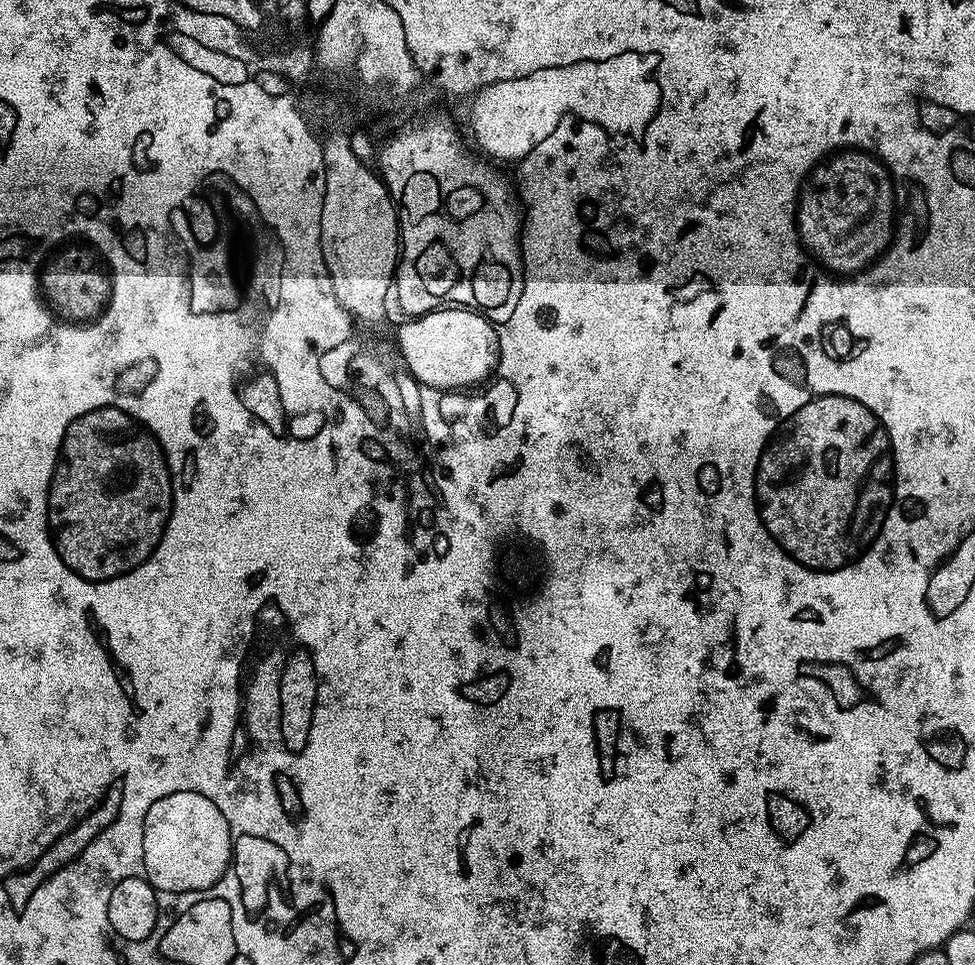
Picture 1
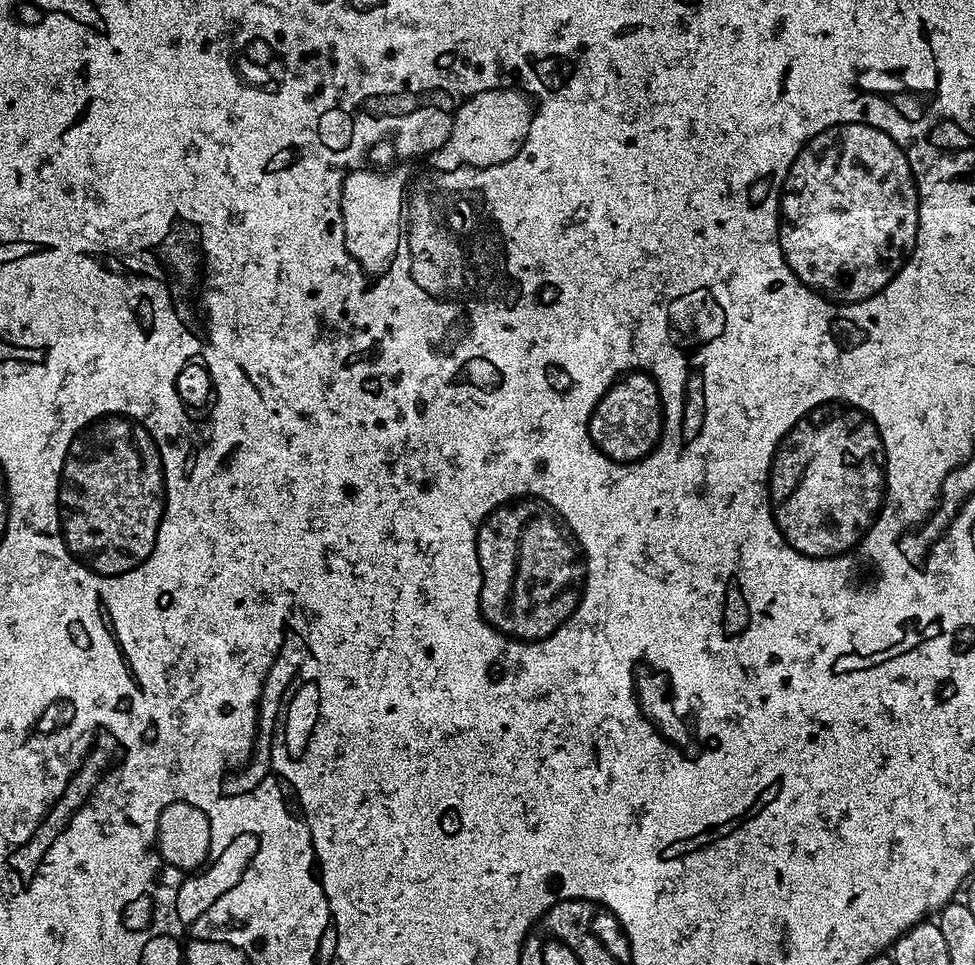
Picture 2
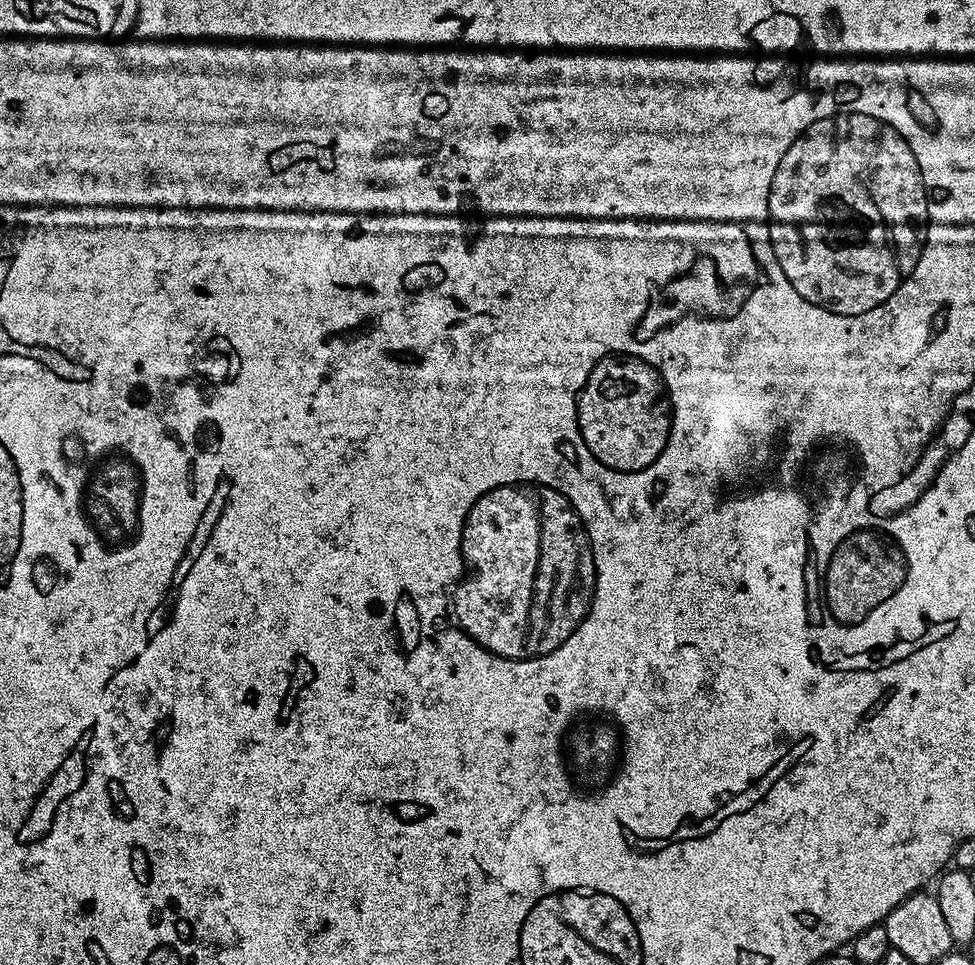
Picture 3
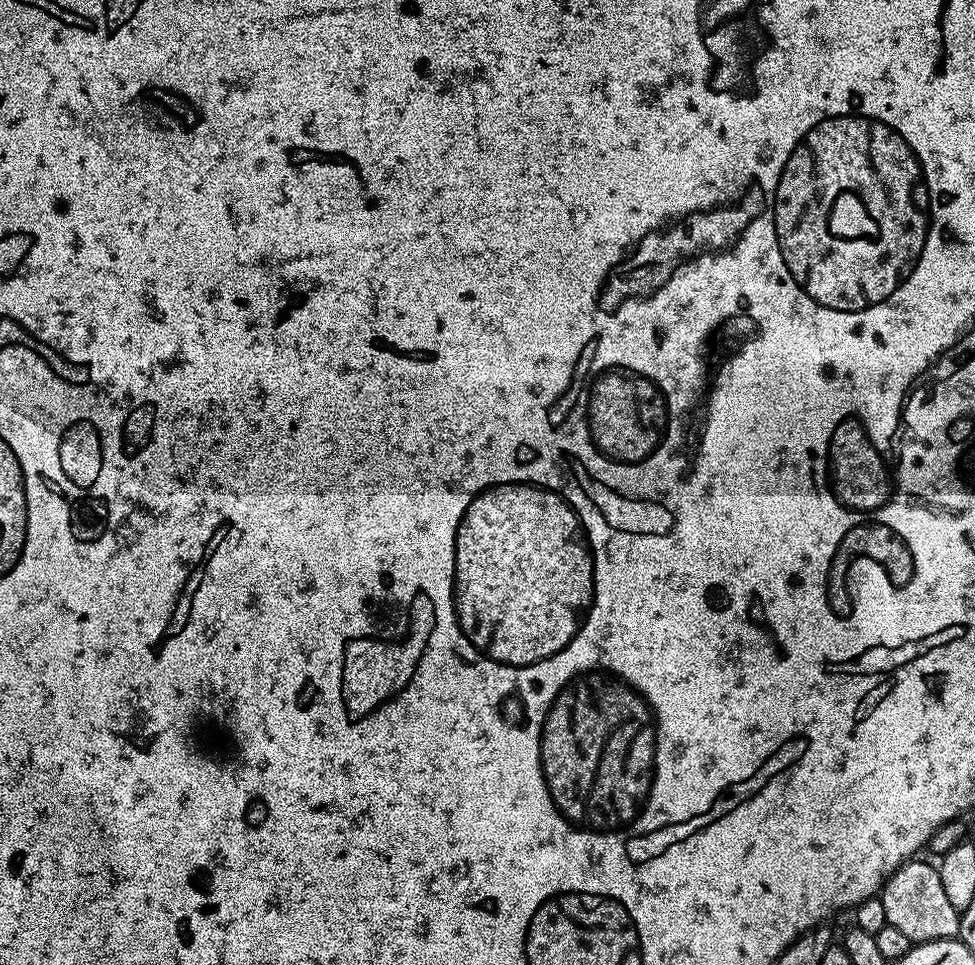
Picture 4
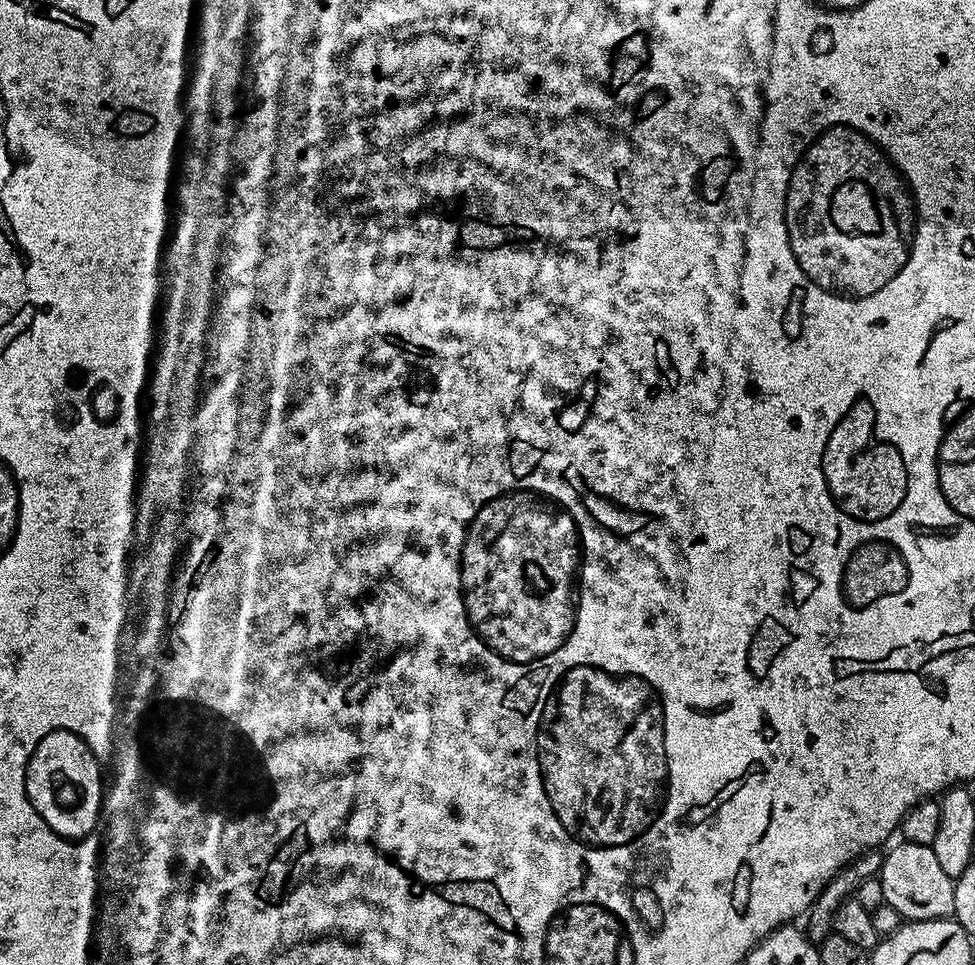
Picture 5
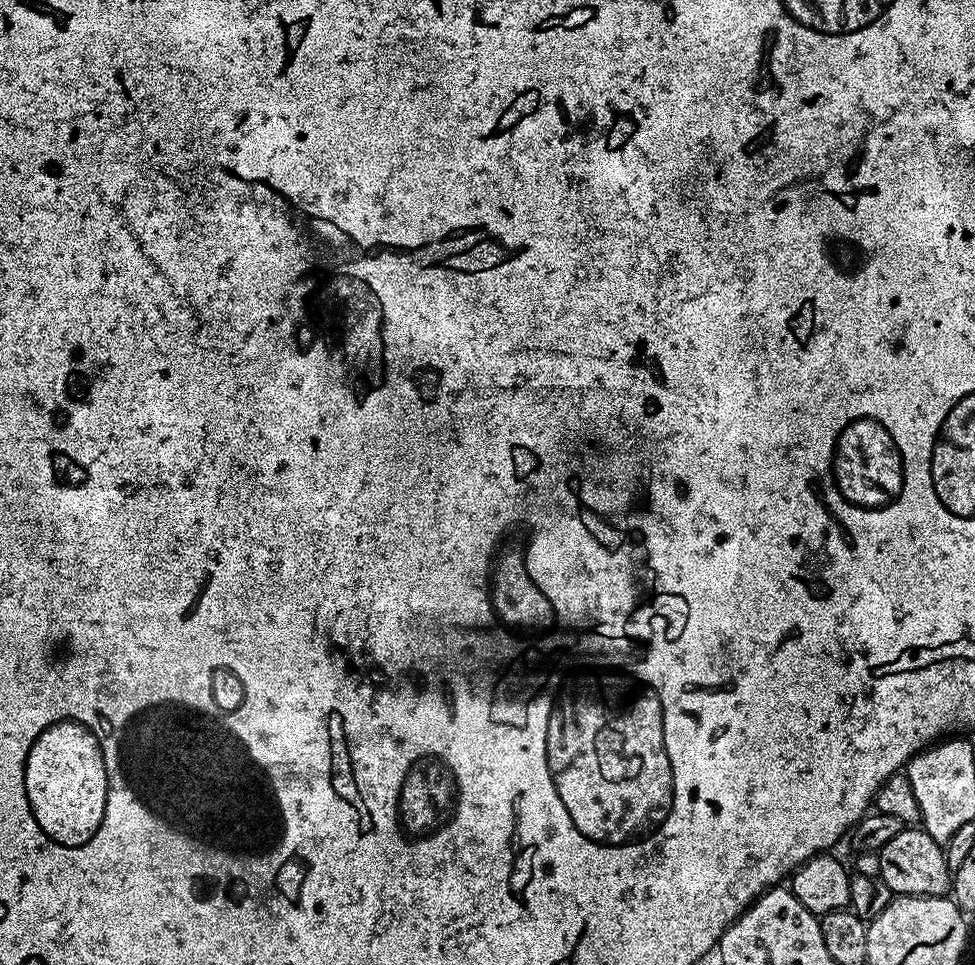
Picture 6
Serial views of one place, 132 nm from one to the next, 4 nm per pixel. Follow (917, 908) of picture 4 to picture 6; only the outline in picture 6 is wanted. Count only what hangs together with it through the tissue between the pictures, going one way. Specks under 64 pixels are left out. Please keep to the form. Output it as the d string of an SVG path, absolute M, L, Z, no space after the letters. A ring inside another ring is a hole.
M905 826L902 834L890 838L886 846L882 846L878 853L880 857L880 879L890 886L890 890L896 896L948 896L952 887L953 873L948 866L948 857L945 849L930 834L926 834L923 827Z

